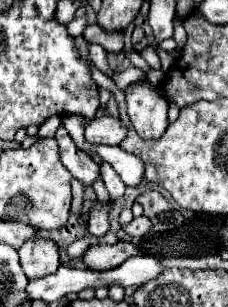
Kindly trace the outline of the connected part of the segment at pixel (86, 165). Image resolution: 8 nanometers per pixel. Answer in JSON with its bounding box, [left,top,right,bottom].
[54,125,100,185]

